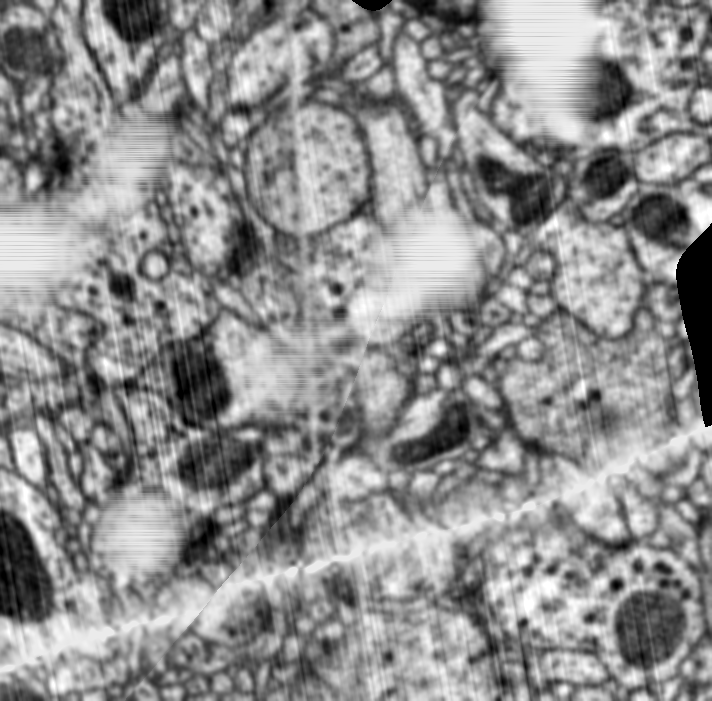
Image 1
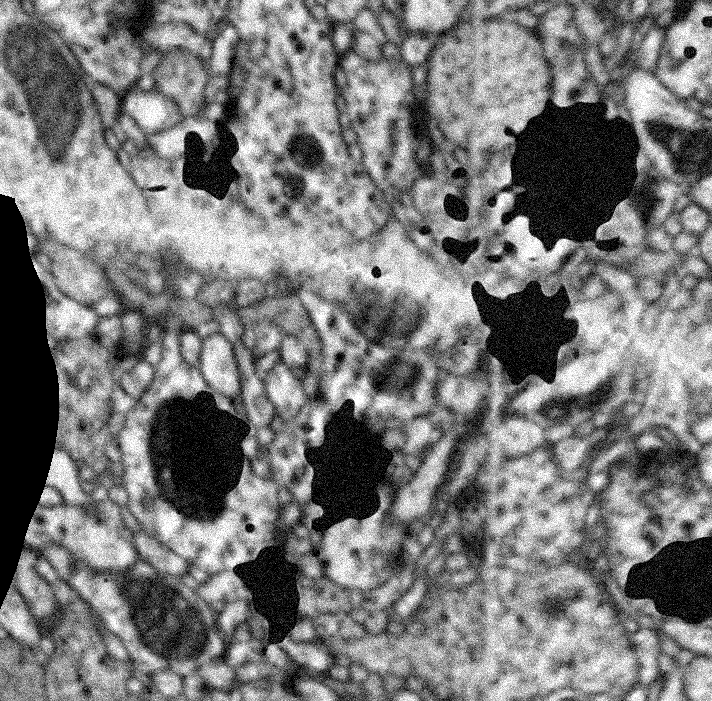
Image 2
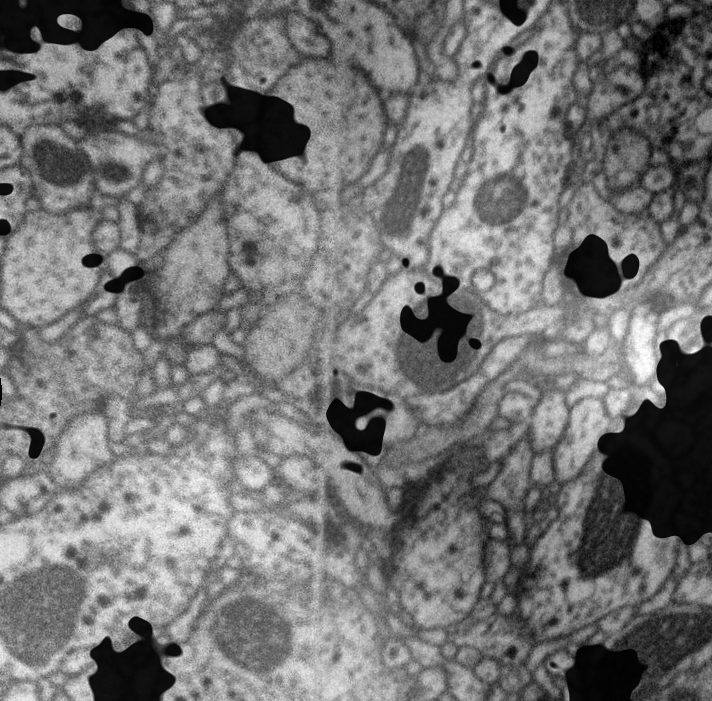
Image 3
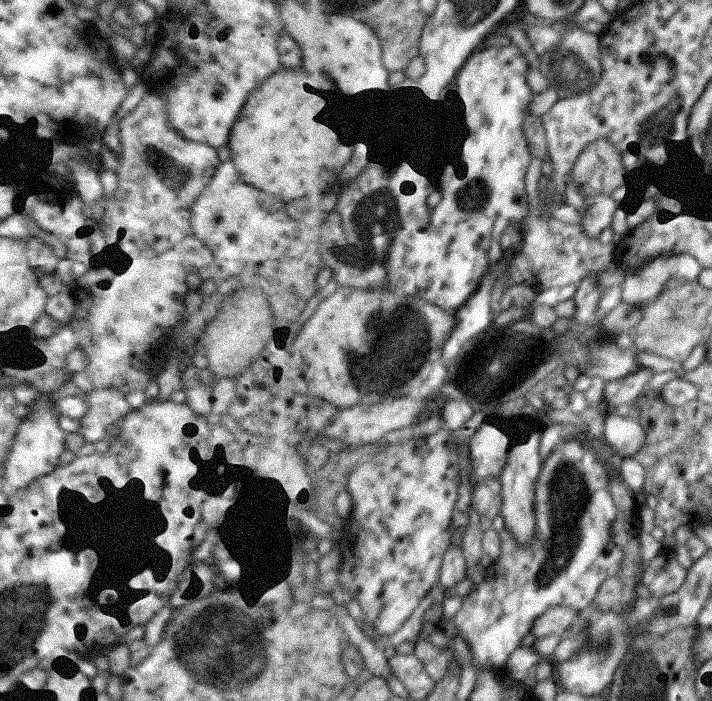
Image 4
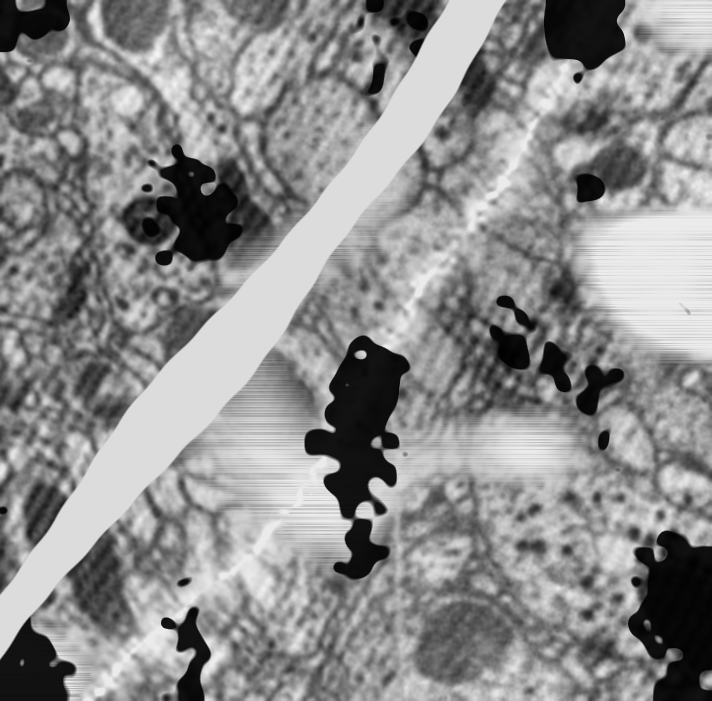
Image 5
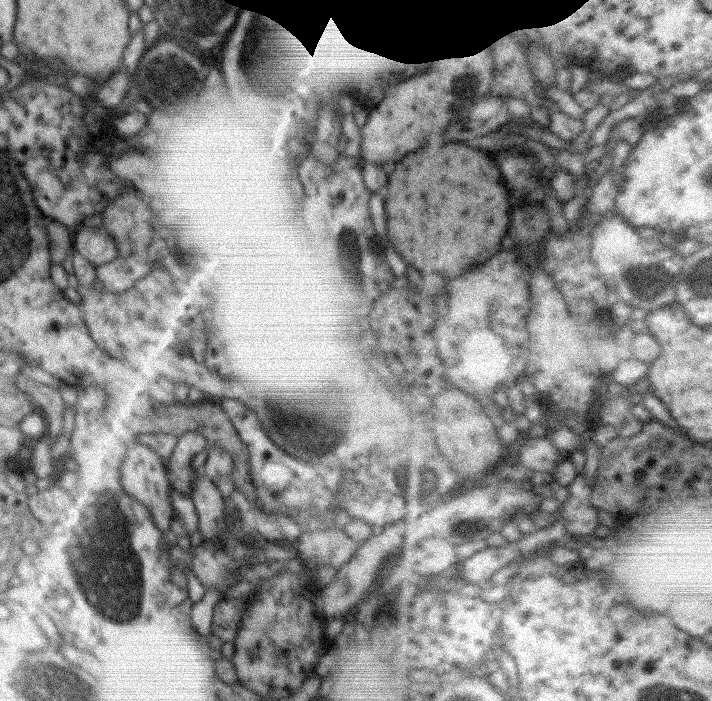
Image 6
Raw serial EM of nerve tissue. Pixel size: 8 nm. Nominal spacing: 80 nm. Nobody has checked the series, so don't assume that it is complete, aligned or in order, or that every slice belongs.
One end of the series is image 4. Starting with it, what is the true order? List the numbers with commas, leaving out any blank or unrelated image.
4, 5, 3, 6, 2, 1

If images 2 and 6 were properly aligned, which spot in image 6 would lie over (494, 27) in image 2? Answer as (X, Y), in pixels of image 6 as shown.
(452, 149)

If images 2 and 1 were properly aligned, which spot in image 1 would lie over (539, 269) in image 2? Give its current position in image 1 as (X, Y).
(391, 323)

